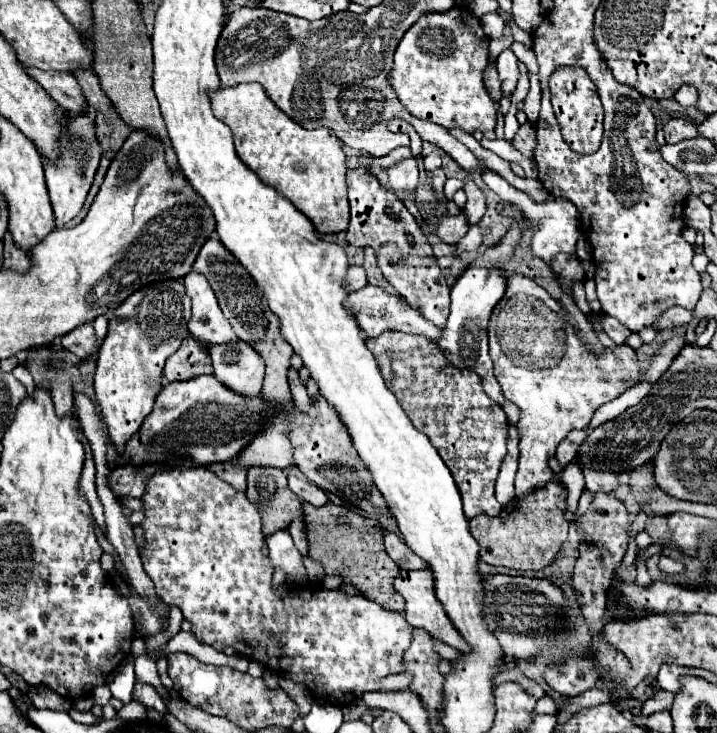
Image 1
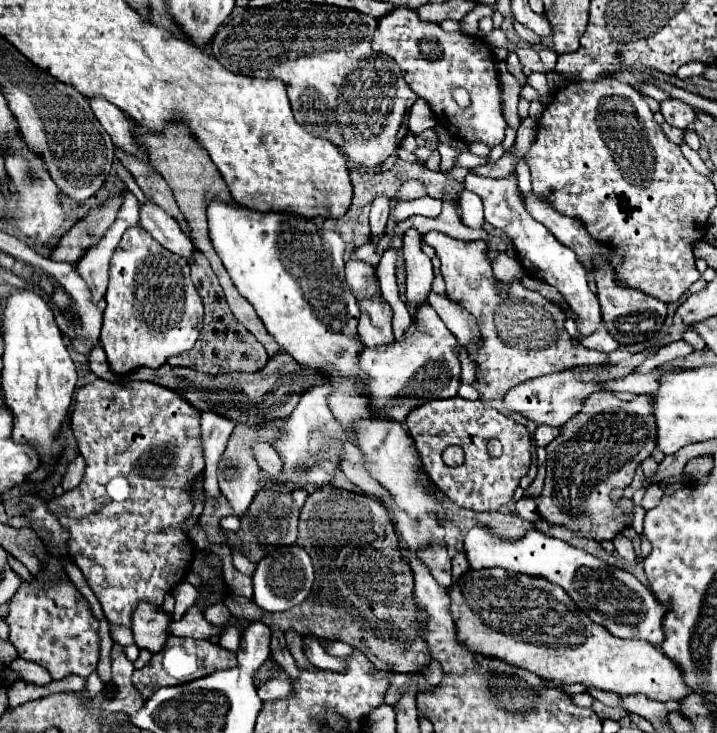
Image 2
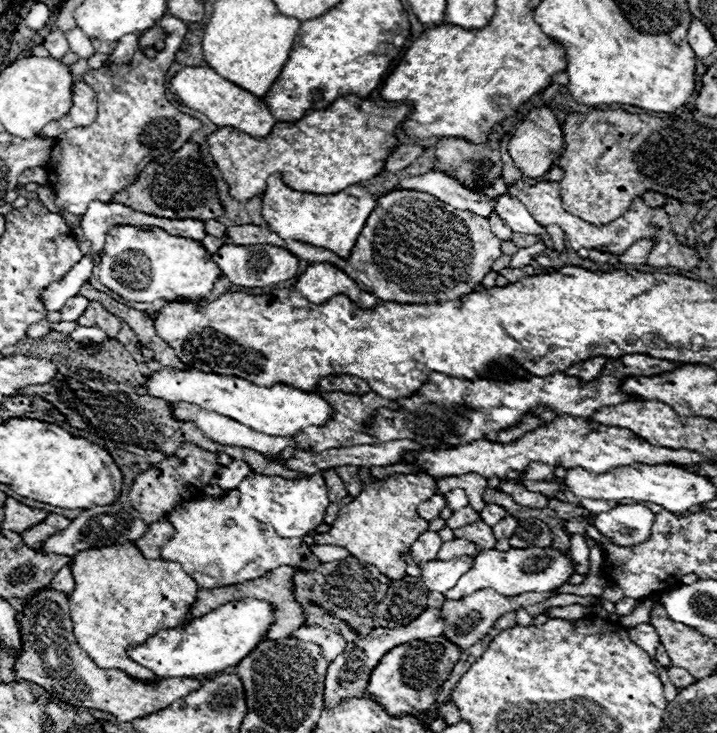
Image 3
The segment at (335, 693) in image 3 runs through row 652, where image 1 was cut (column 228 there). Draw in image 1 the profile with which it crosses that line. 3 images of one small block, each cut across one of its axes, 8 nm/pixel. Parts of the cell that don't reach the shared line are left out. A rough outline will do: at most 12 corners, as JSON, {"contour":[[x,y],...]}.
{"contour":[[244,340],[210,348],[214,376],[244,396],[264,358]]}

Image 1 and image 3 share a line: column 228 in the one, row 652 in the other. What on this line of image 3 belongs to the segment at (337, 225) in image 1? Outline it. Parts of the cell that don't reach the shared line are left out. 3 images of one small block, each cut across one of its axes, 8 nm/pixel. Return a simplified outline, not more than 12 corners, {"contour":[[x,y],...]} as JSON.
{"contour":[[132,544],[72,560],[74,636],[98,668],[184,626],[198,584]]}

